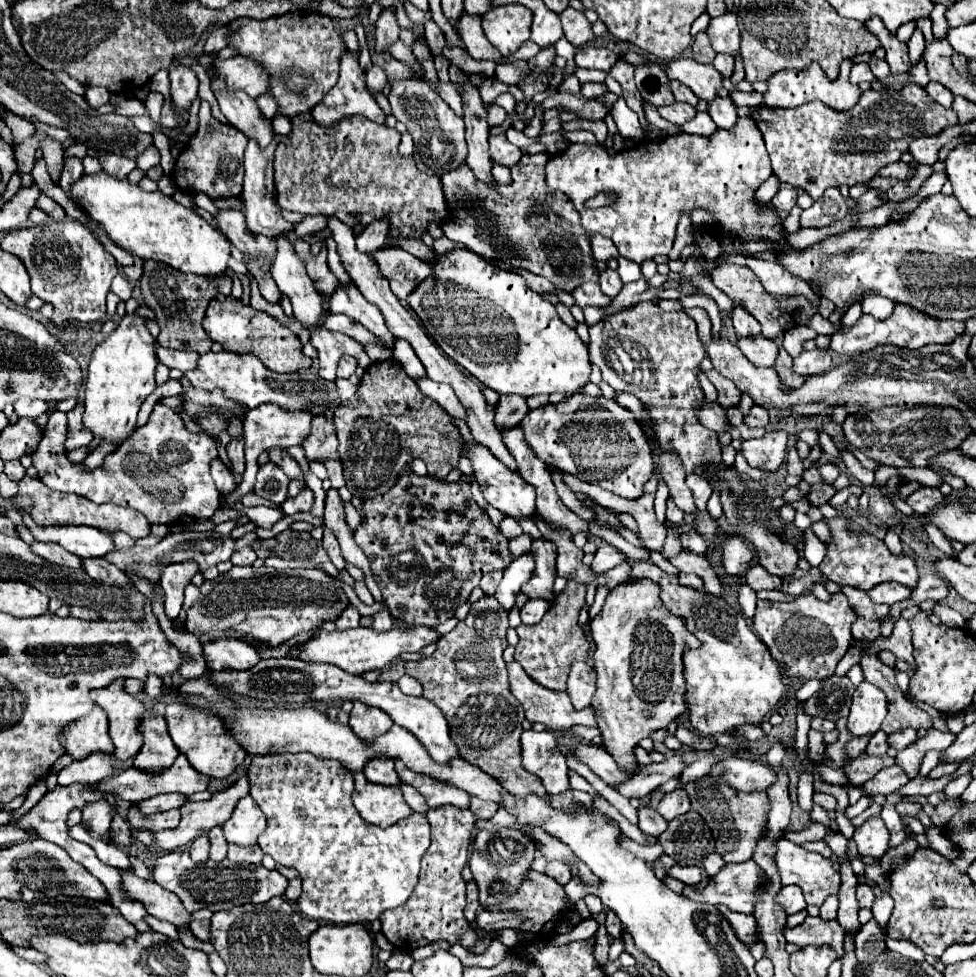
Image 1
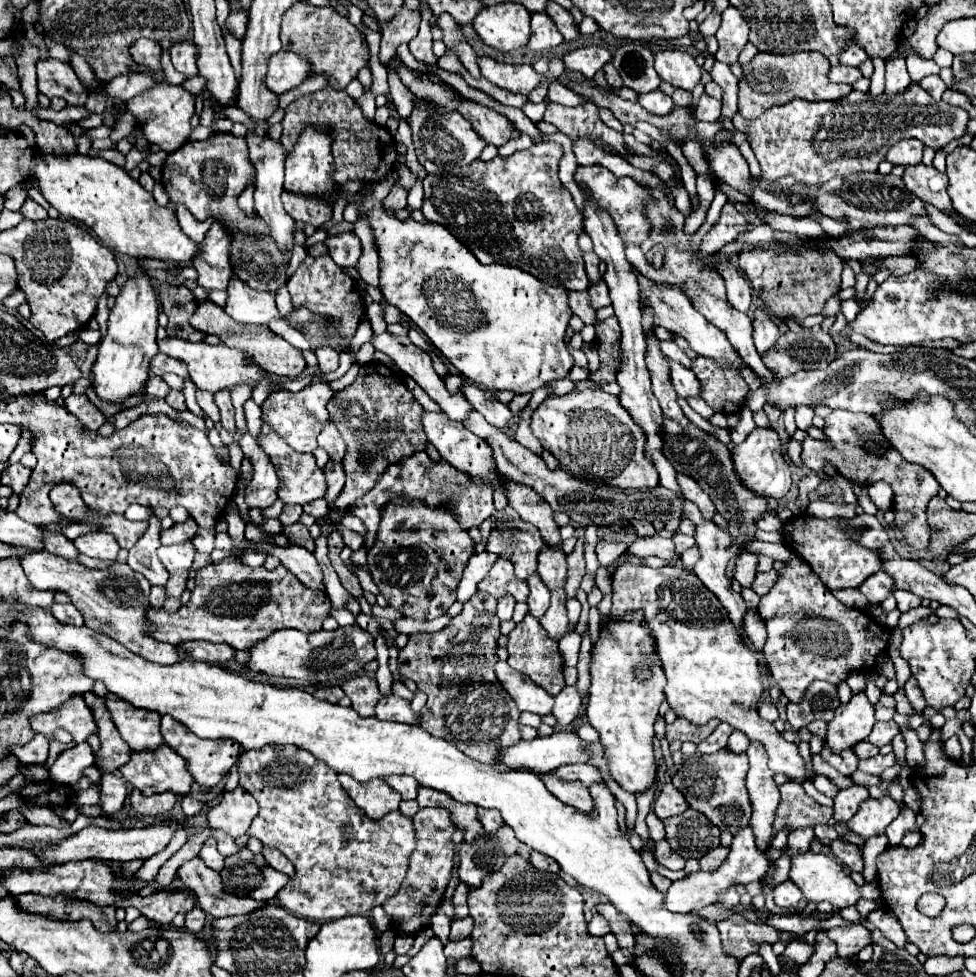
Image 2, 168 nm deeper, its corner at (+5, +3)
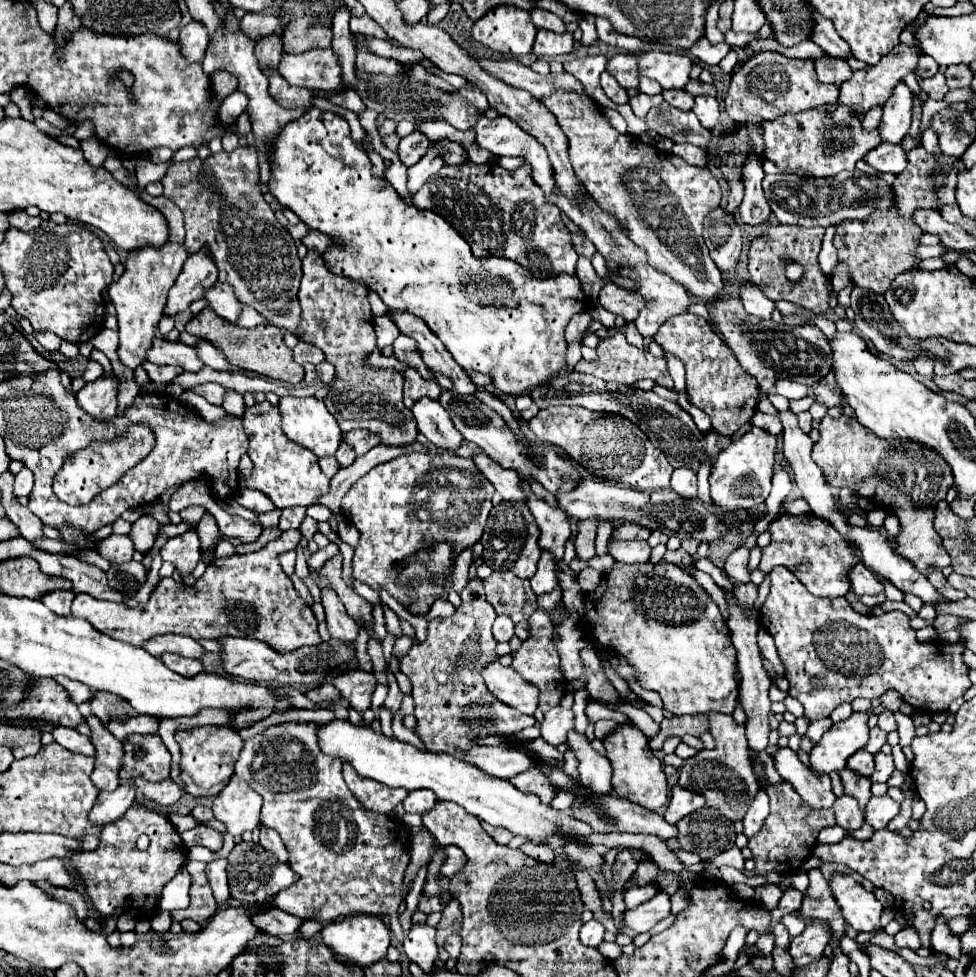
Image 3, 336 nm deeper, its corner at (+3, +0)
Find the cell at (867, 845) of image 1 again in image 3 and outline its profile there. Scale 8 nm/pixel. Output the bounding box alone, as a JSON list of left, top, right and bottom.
[864,795,900,831]

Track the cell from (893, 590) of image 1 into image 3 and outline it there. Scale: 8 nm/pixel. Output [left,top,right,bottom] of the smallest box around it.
[850,563,884,595]

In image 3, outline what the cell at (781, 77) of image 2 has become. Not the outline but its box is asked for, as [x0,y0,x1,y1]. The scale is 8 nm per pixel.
[726,51,838,123]

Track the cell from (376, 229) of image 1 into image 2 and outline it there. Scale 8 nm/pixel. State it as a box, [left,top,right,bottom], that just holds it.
[384,186,408,212]

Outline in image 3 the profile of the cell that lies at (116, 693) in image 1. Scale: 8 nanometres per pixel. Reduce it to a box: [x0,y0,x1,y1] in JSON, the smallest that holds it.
[88,717,122,791]

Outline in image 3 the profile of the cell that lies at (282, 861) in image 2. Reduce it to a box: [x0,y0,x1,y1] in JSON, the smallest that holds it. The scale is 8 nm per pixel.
[260,829,288,861]

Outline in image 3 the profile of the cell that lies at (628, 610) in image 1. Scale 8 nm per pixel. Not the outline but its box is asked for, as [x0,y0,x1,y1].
[604,723,668,811]

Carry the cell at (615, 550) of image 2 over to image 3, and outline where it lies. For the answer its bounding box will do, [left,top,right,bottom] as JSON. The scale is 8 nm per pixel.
[610,523,650,541]

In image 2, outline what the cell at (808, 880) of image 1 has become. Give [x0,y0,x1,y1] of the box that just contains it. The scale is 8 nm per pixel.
[790,850,862,908]

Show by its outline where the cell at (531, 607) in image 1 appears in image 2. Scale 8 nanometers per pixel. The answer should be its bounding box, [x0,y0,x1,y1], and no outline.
[528,574,548,618]

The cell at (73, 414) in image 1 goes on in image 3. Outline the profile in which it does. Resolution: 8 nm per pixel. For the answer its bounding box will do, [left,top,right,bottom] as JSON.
[78,377,118,419]

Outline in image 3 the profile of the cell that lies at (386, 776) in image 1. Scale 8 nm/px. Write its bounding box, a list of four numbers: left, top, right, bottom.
[404,789,436,813]

